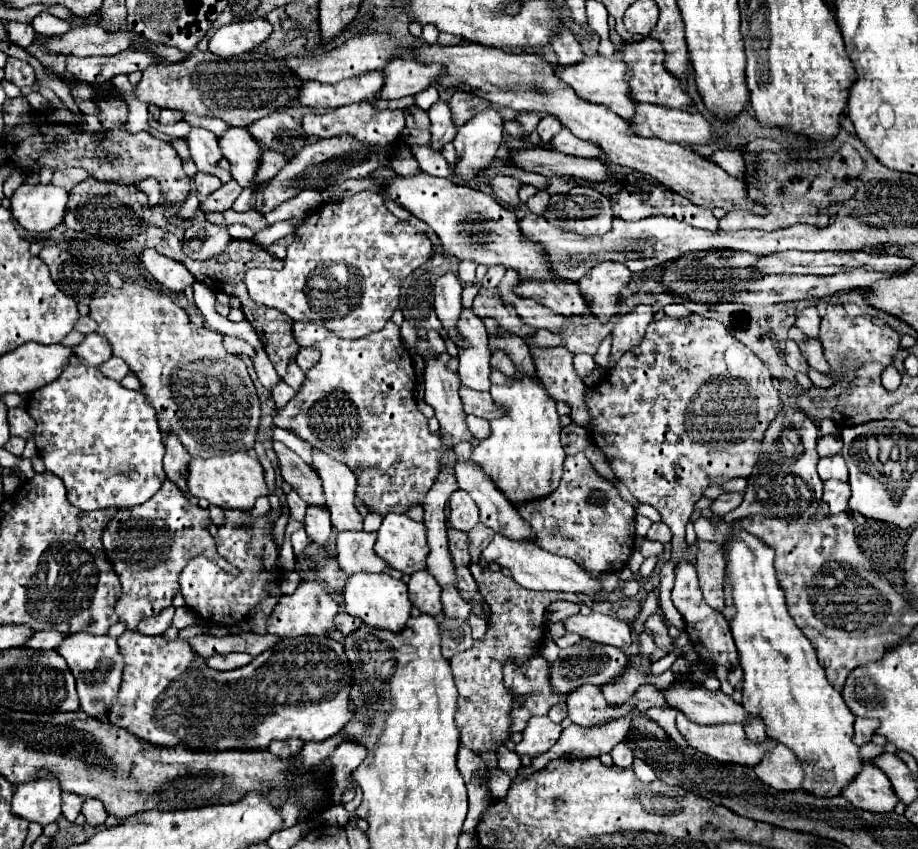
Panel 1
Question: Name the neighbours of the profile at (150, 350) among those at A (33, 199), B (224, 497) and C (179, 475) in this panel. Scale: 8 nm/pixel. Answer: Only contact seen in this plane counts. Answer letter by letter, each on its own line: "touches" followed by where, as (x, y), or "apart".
A: apart
B: touches (220, 454)
C: touches (181, 443)

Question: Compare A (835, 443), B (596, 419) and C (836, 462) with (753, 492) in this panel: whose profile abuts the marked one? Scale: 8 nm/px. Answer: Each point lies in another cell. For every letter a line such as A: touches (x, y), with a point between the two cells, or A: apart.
A: touches (816, 447)
B: touches (762, 438)
C: touches (816, 470)

